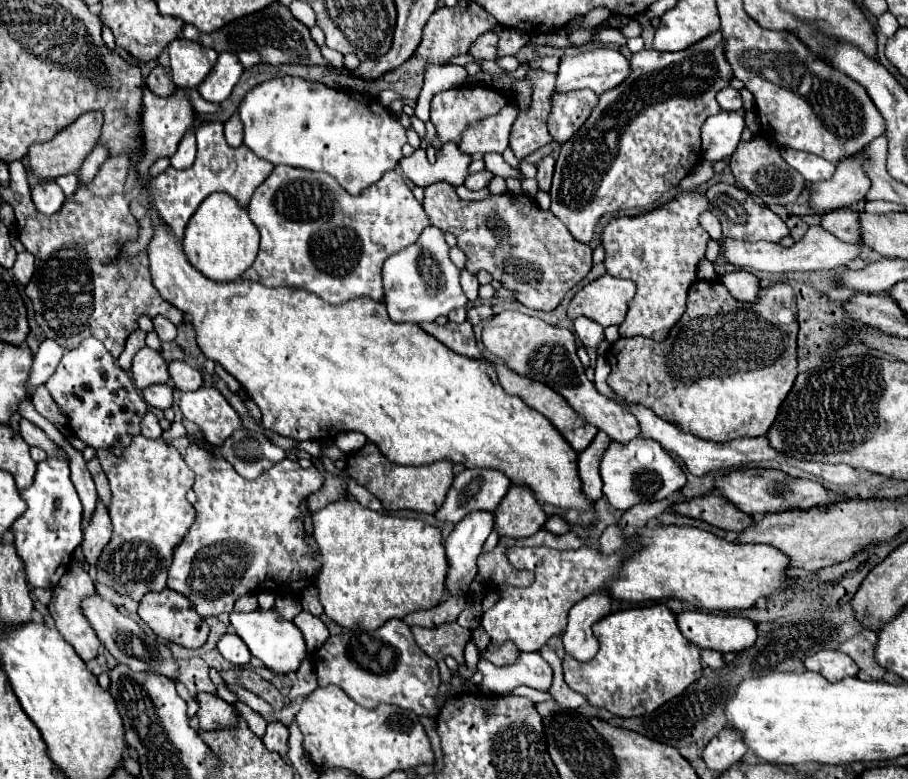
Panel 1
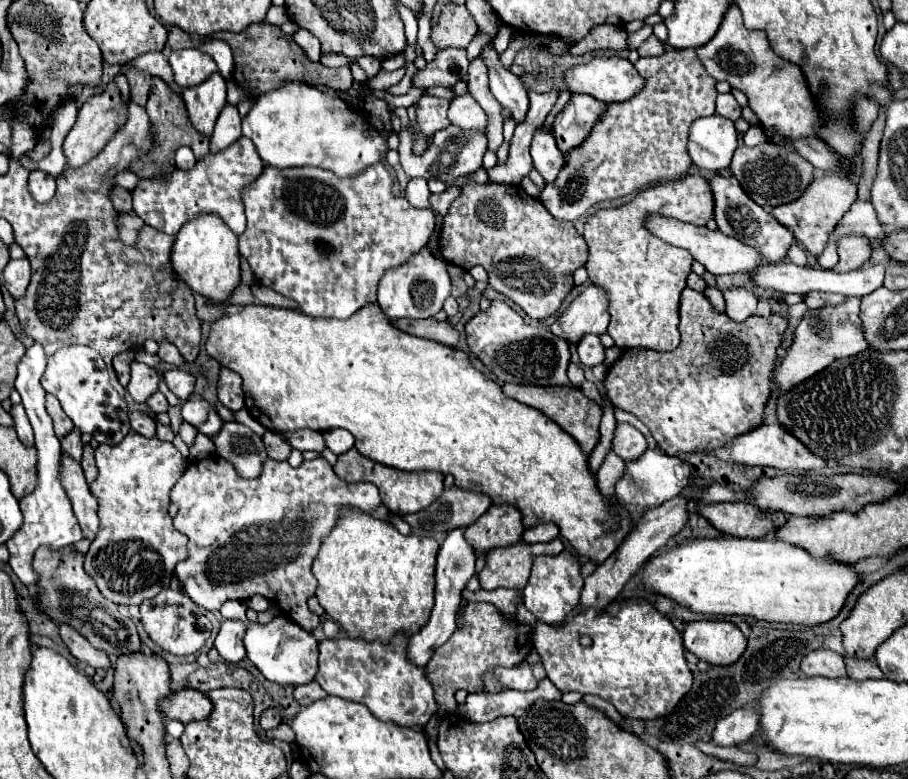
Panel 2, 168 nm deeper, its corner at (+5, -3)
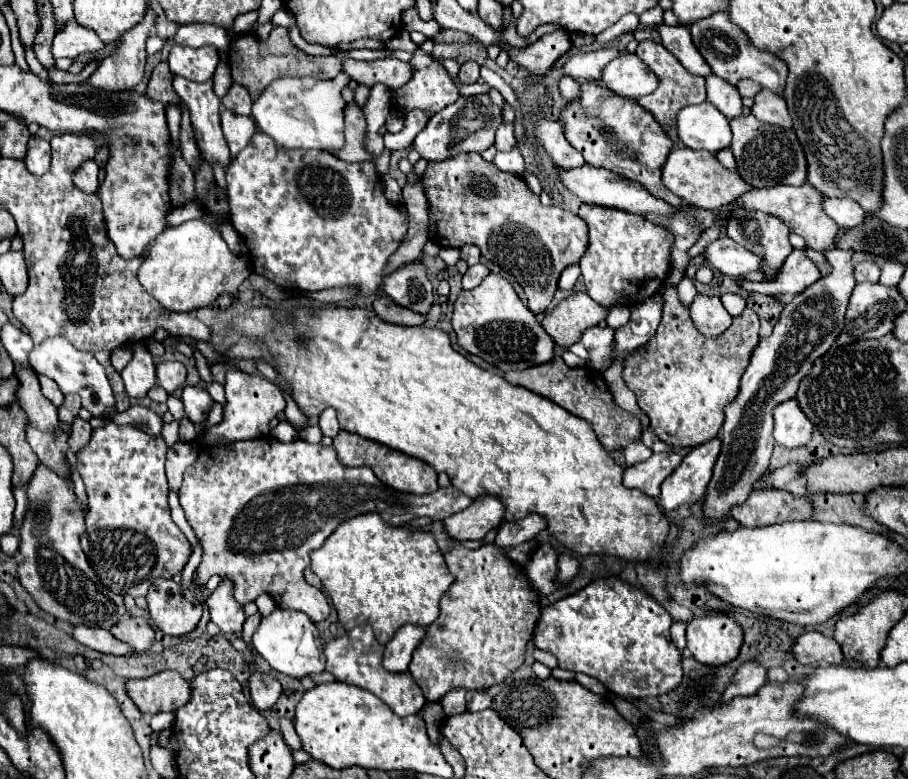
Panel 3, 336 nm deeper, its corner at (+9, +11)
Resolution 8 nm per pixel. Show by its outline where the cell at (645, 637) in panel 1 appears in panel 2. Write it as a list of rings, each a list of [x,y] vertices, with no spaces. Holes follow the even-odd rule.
[[[646,600],[612,602],[604,612],[586,610],[570,618],[564,626],[558,626],[558,628],[538,622],[532,642],[538,654],[542,656],[542,664],[548,678],[556,684],[560,692],[580,692],[584,696],[596,694],[606,702],[610,702],[626,718],[654,720],[658,716],[664,716],[678,704],[678,700],[692,686],[692,672],[684,658],[684,644],[682,644],[680,632],[664,614],[660,614]],[[578,634],[590,636],[592,646],[590,648],[580,646]]]

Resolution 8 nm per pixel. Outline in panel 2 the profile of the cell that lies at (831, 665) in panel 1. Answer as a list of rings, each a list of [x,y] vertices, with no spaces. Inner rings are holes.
[[[824,648],[810,652],[802,660],[800,668],[802,668],[802,672],[806,676],[824,676],[824,678],[840,678],[840,676],[846,676],[844,658],[838,652],[824,650]]]

